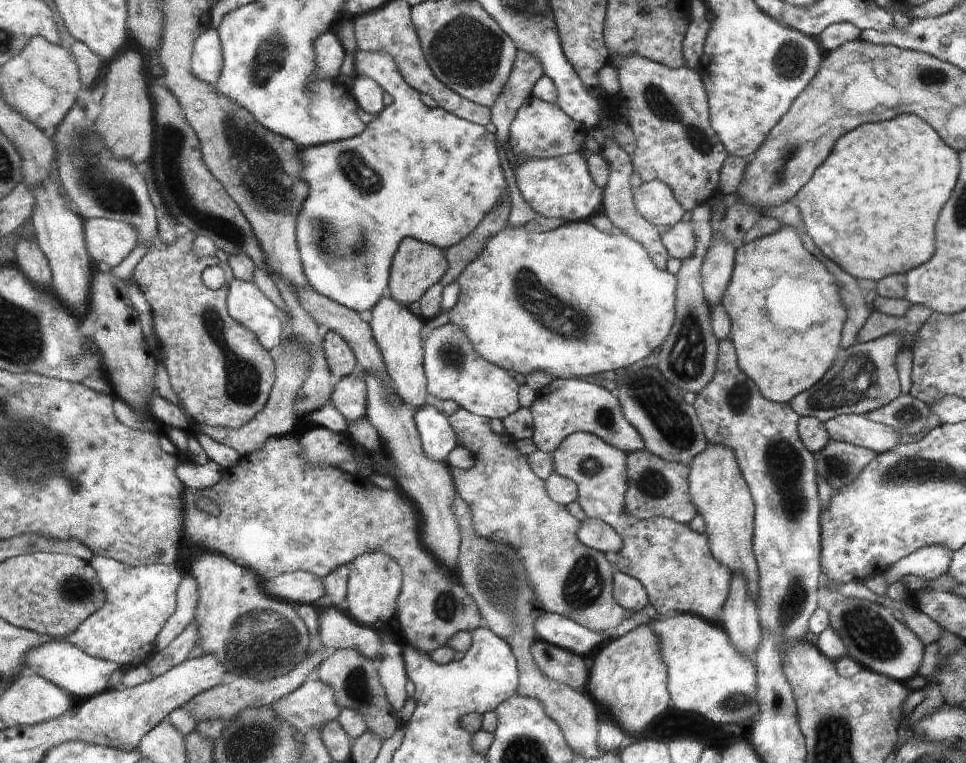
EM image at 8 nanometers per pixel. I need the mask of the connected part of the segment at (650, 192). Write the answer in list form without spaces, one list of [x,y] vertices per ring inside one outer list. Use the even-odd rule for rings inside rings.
[[[648,181],[634,189],[635,204],[641,215],[654,226],[660,228],[669,228],[682,221],[685,210],[676,200],[673,190],[662,181]]]

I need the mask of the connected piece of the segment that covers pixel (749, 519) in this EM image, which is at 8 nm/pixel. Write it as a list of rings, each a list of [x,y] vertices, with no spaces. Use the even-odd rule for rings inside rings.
[[[707,443],[707,447],[688,465],[691,500],[705,520],[711,551],[731,572],[740,571],[749,578],[749,589],[757,602],[759,574],[753,553],[755,504],[738,466],[734,449],[720,443]]]

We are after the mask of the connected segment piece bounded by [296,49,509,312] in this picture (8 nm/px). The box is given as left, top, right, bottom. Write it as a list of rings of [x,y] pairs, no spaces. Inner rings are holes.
[[[357,49],[355,52],[355,77],[368,77],[375,80],[382,89],[392,95],[392,104],[385,107],[378,113],[378,117],[372,120],[364,132],[347,139],[334,142],[300,148],[301,179],[307,184],[308,195],[306,195],[306,208],[302,208],[302,216],[298,216],[297,244],[300,246],[301,260],[305,269],[310,286],[322,296],[344,305],[346,308],[354,309],[356,312],[372,310],[377,302],[384,298],[388,291],[389,280],[391,279],[391,268],[393,260],[403,240],[413,238],[426,241],[428,244],[436,245],[438,248],[450,248],[464,240],[480,221],[498,204],[504,196],[509,196],[506,188],[506,178],[502,176],[502,164],[500,164],[500,152],[498,152],[498,138],[490,134],[485,126],[471,123],[453,113],[446,112],[440,107],[430,108],[421,101],[421,93],[412,88],[399,73],[398,65],[391,54],[385,52],[366,52]]]

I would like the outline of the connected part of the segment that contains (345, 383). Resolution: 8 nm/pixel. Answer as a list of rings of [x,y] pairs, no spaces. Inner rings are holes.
[[[356,373],[340,378],[331,397],[336,408],[348,421],[355,421],[367,411],[367,390],[365,380]]]

